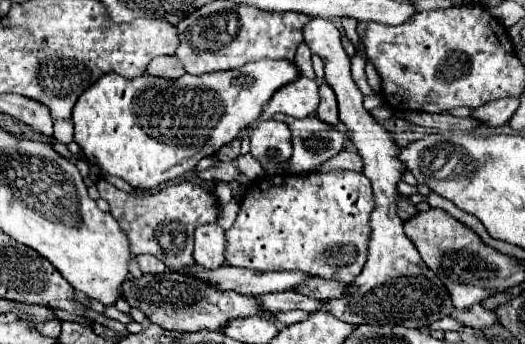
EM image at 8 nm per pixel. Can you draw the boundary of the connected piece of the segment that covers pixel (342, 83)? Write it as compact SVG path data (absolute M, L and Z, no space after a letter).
M314 16L304 28L304 42L308 44L312 54L318 54L324 62L324 78L332 86L338 98L340 120L346 124L348 136L358 148L358 154L362 156L364 176L372 182L374 202L376 202L370 214L372 236L370 236L368 262L364 264L362 274L352 282L350 292L342 300L326 302L328 310L340 320L358 324L358 326L360 324L390 324L390 326L402 324L408 328L430 326L432 322L442 320L444 316L450 316L454 306L446 286L430 268L426 268L426 264L422 262L410 238L404 236L404 228L402 228L404 222L396 212L398 200L400 200L396 184L400 182L406 168L398 160L398 146L392 142L388 132L362 106L364 94L358 90L358 86L352 80L350 58L340 44L338 28L330 20Z

